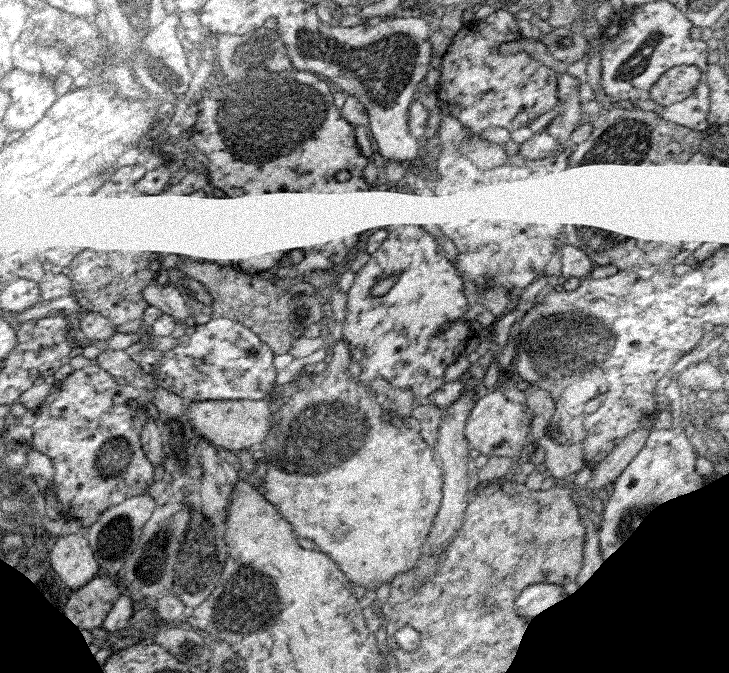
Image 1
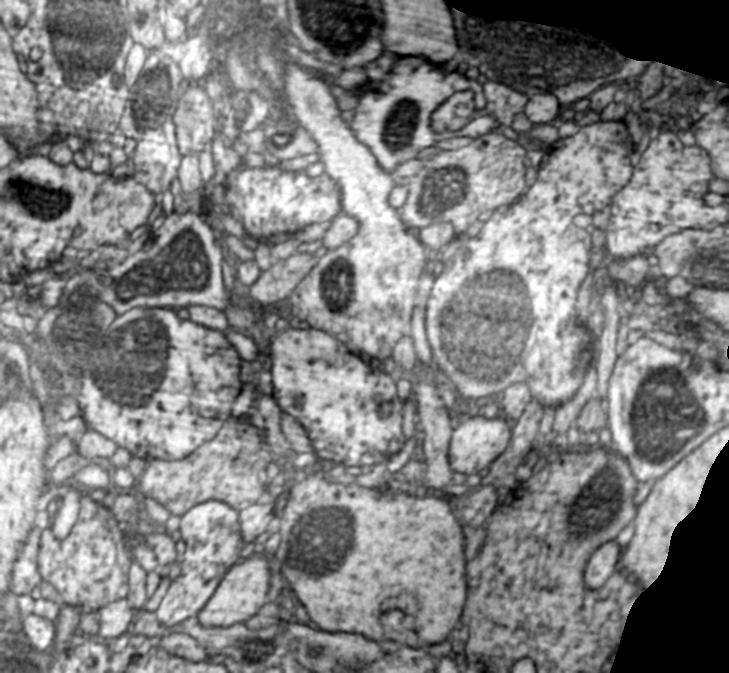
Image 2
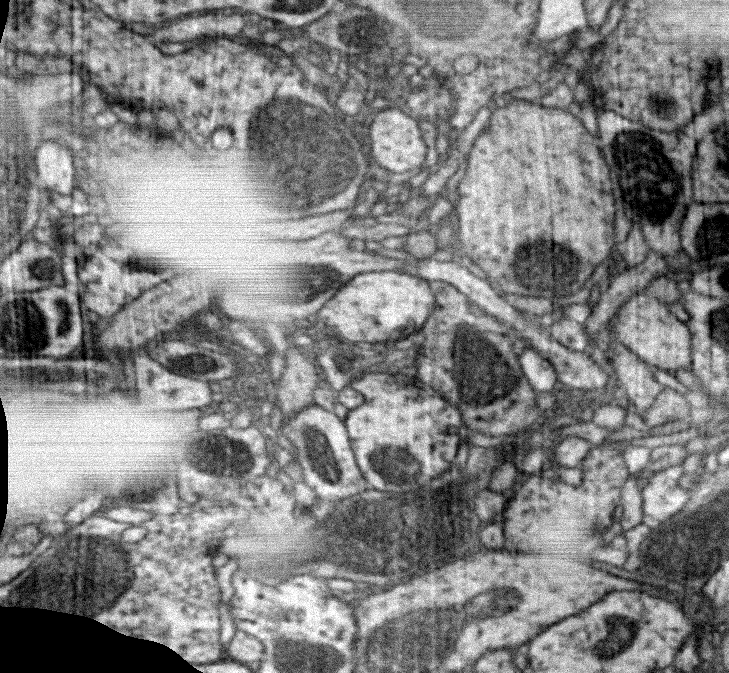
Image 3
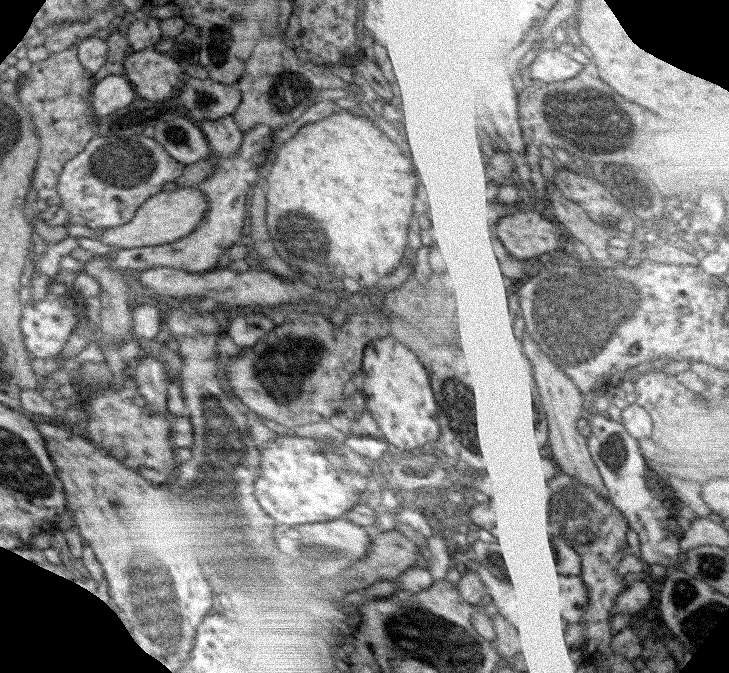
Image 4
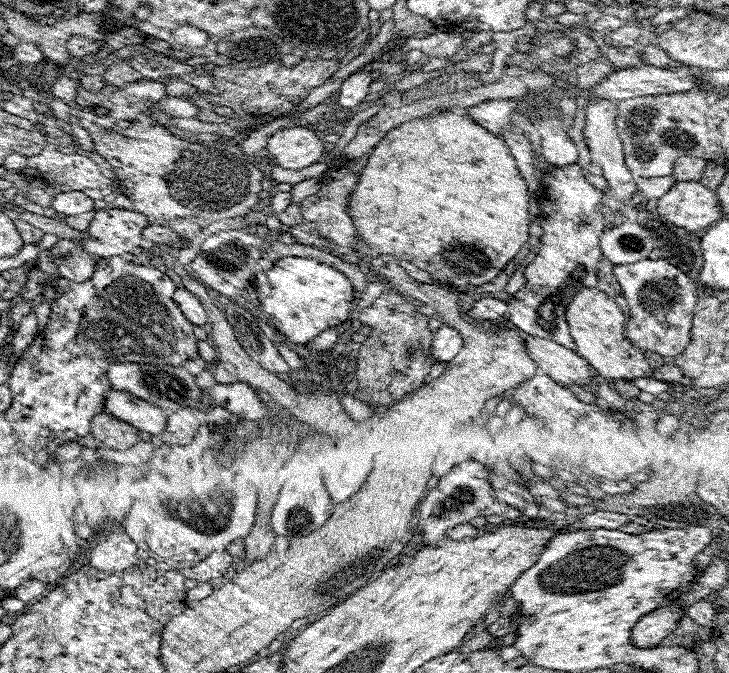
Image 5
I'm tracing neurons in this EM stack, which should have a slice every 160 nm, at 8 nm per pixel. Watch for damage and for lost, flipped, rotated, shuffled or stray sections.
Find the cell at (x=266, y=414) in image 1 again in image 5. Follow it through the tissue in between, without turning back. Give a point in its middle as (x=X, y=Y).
(x=597, y=325)

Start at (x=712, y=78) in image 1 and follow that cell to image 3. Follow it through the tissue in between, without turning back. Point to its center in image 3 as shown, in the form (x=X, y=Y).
(x=79, y=203)

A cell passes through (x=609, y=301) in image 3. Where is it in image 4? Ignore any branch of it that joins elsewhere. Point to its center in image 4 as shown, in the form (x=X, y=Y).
(x=225, y=139)

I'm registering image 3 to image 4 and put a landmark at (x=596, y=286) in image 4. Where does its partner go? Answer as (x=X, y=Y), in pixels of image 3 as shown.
(x=314, y=142)

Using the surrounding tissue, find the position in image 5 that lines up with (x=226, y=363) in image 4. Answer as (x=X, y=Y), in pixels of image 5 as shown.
(x=448, y=371)

